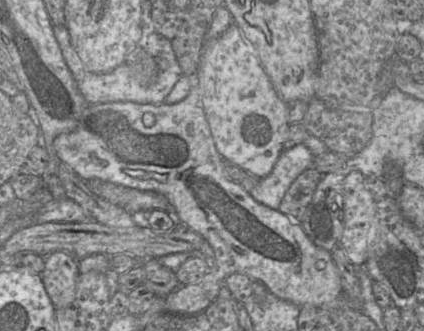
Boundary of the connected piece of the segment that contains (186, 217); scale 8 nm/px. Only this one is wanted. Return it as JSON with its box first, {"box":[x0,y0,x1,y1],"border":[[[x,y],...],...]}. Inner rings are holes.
{"box":[53,75,349,315],"border":[[[197,75],[192,78],[189,94],[175,104],[141,104],[130,101],[90,103],[77,126],[70,132],[58,135],[53,146],[60,160],[84,180],[100,179],[166,196],[179,221],[212,247],[215,254],[213,267],[199,283],[178,286],[169,293],[164,299],[166,313],[195,315],[204,311],[217,298],[225,286],[226,278],[233,273],[244,274],[252,281],[262,283],[276,297],[299,307],[349,307],[331,251],[316,246],[304,232],[301,223],[258,203],[238,183],[229,179],[223,167],[224,158],[216,149],[204,113]]]}

